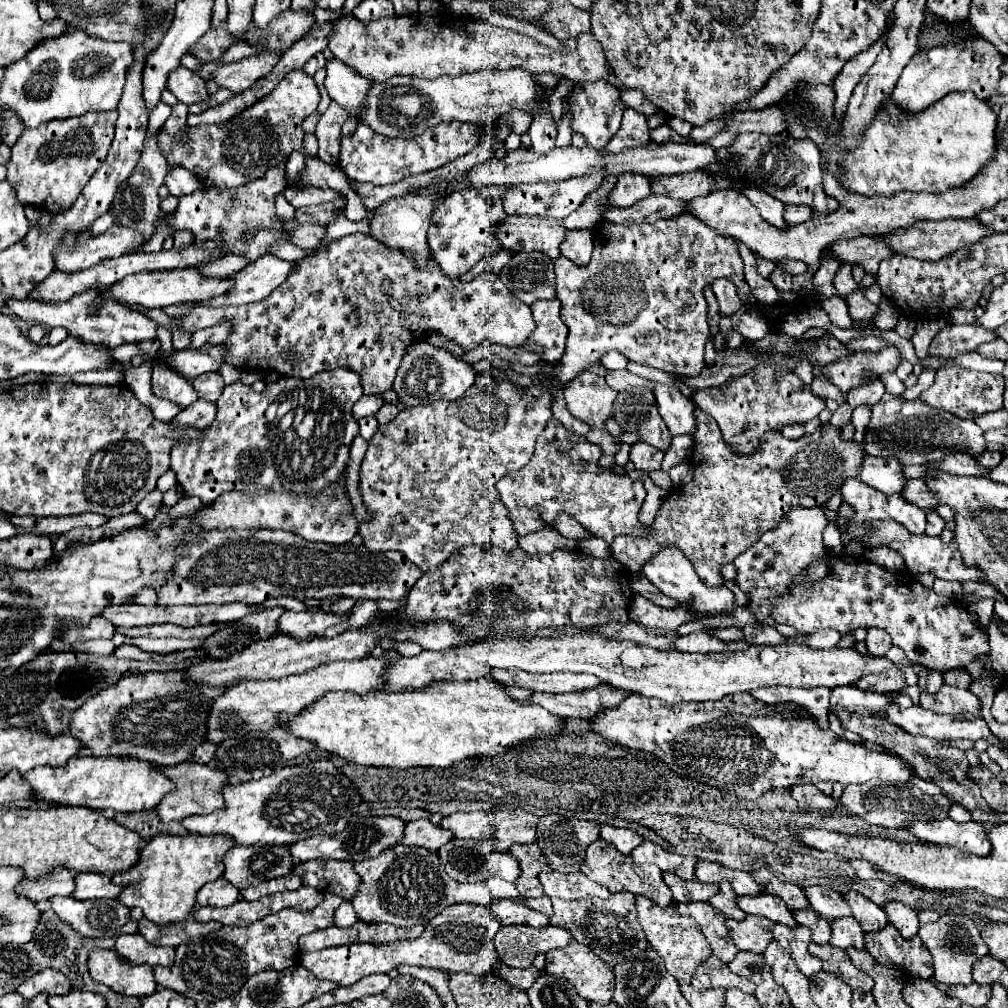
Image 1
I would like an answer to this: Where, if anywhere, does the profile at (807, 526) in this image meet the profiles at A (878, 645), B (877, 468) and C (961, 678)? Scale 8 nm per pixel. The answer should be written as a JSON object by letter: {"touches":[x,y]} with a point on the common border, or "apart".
{"A":{"touches":[885,632]},"B":"apart","C":{"touches":[953,668]}}

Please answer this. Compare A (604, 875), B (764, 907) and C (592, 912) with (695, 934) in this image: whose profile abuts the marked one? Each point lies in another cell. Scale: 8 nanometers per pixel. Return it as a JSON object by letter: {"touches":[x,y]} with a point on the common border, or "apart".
{"A":{"touches":[653,901]},"B":"apart","C":{"touches":[639,923]}}

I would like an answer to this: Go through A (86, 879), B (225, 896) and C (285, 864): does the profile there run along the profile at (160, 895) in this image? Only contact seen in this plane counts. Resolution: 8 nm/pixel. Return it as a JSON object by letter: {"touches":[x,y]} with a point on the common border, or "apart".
{"A":{"touches":[118,885]},"B":{"touches":[202,886]},"C":{"touches":[223,857]}}

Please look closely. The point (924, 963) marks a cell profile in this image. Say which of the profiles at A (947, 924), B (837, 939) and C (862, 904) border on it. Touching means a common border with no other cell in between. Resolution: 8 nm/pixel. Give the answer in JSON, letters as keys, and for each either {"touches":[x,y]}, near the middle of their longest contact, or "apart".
{"A":{"touches":[929,952]},"B":{"touches":[863,941]},"C":{"touches":[877,930]}}

